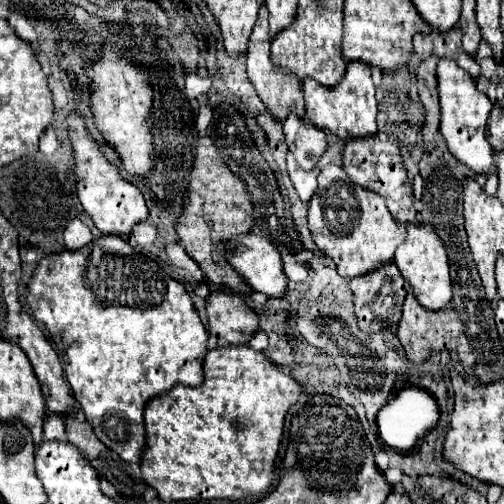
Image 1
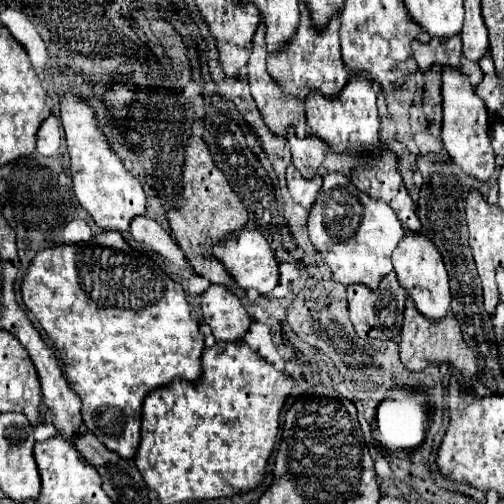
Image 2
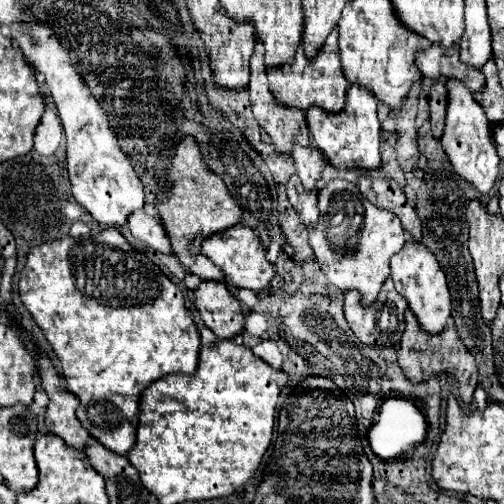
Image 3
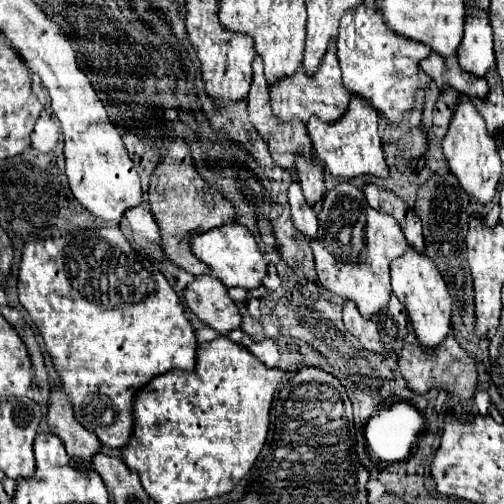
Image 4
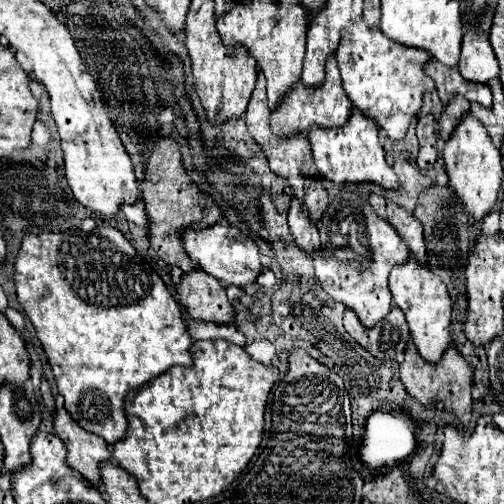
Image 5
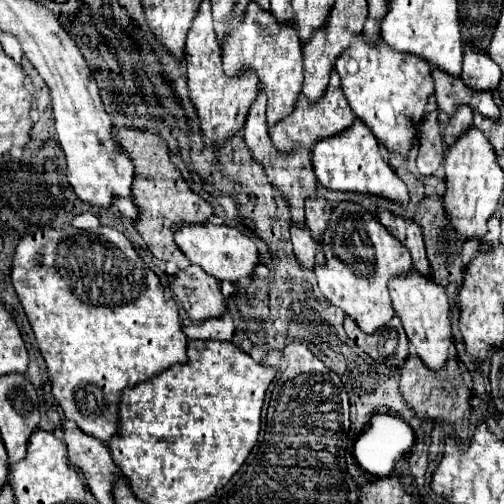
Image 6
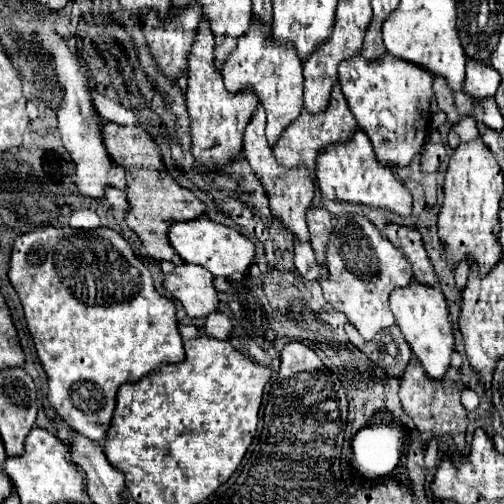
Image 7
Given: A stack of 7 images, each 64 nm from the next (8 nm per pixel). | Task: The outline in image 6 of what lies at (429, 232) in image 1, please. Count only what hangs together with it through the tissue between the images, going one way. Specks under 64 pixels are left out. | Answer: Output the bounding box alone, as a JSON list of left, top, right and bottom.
[390,268,452,370]

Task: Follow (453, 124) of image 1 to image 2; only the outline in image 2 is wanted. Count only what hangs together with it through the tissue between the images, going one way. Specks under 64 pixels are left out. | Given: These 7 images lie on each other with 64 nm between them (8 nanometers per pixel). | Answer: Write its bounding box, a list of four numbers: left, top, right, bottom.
[442,68,496,180]

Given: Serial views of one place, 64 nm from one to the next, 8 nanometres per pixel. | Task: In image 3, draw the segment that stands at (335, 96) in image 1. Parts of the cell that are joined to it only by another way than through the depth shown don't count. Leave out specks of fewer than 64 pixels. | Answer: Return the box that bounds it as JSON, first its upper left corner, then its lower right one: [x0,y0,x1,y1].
[306,88,380,168]

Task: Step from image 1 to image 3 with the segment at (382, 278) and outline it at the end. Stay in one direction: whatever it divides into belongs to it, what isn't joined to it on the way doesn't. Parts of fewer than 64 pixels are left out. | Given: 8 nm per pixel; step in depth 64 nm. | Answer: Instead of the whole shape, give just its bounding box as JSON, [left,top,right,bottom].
[344,276,408,346]

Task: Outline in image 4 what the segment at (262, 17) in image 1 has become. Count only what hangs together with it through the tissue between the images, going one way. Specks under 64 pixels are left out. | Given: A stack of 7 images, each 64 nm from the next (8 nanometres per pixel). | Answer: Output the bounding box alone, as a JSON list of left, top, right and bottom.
[248,56,312,172]

